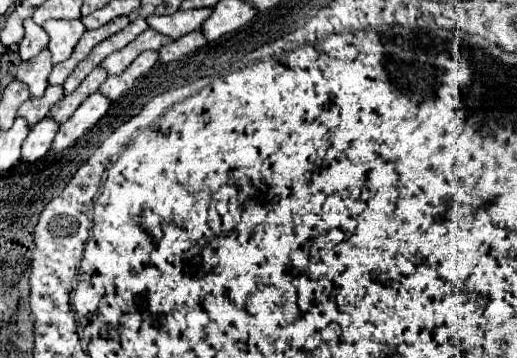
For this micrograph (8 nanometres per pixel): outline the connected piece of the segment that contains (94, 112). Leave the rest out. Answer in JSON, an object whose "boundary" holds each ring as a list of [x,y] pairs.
{"boundary":[[[101,92],[91,94],[77,110],[75,114],[61,124],[55,140],[53,140],[53,152],[61,152],[65,148],[69,148],[77,138],[81,138],[89,128],[93,128],[109,110],[111,100],[107,100],[107,96],[103,96]]]}

